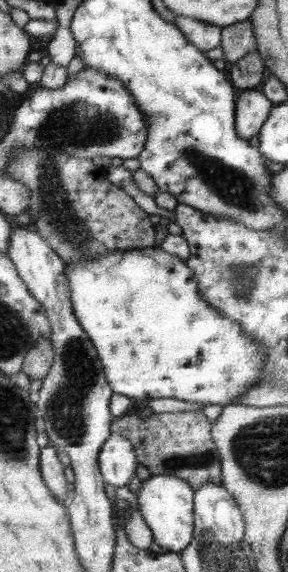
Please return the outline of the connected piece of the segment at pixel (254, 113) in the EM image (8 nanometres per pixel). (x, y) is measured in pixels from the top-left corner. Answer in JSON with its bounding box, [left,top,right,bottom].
[236,90,272,141]

